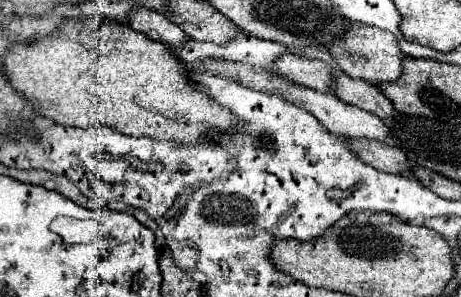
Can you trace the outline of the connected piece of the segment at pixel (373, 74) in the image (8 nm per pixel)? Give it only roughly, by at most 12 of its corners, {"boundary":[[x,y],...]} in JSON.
{"boundary":[[349,28],[329,54],[347,76],[395,82],[405,58],[391,32]]}

